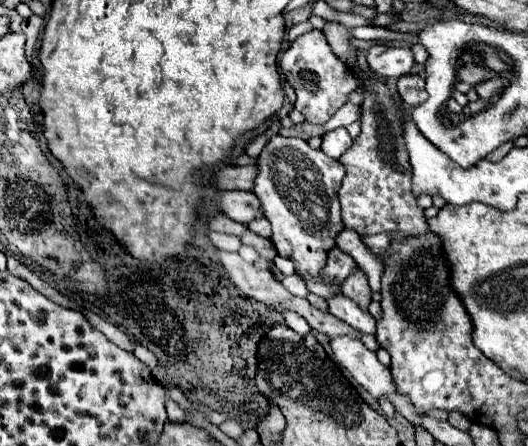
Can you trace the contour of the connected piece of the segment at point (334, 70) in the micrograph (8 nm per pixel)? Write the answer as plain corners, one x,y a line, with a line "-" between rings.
321,30
305,32
295,42
291,42
291,46
281,56
279,68
285,74
285,80
295,88
295,108
305,114
309,124
325,124
335,114
335,110
345,104
347,96
359,86
355,76
347,72
347,66
331,52
327,40
323,40

